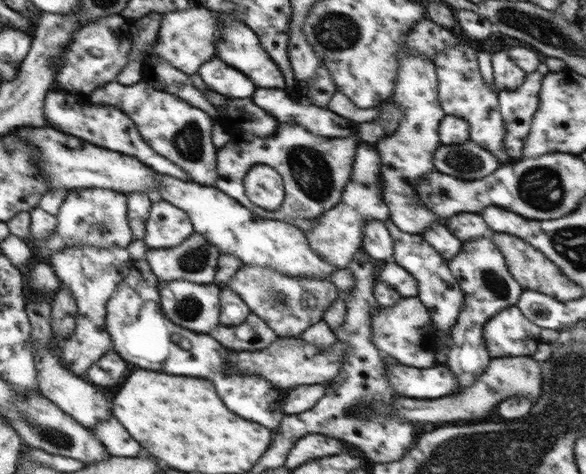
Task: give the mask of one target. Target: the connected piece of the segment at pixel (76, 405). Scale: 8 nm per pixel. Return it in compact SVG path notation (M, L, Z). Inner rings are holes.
M28 293L29 299L27 302L27 311L31 317L31 328L34 328L34 332L32 332L33 342L35 342L34 346L34 357L35 364L38 367L38 379L39 379L39 393L42 396L47 397L48 400L55 402L64 412L67 412L70 416L75 417L80 424L83 424L86 428L93 430L94 427L100 426L100 424L104 424L108 419L111 418L110 408L112 407L111 398L108 398L108 394L102 394L100 390L98 390L97 385L93 385L88 380L83 377L79 377L75 373L71 371L71 369L64 368L64 365L58 360L56 354L53 349L54 343L54 330L51 328L51 306L48 303L46 297L38 297L37 300L32 300L32 293Z

